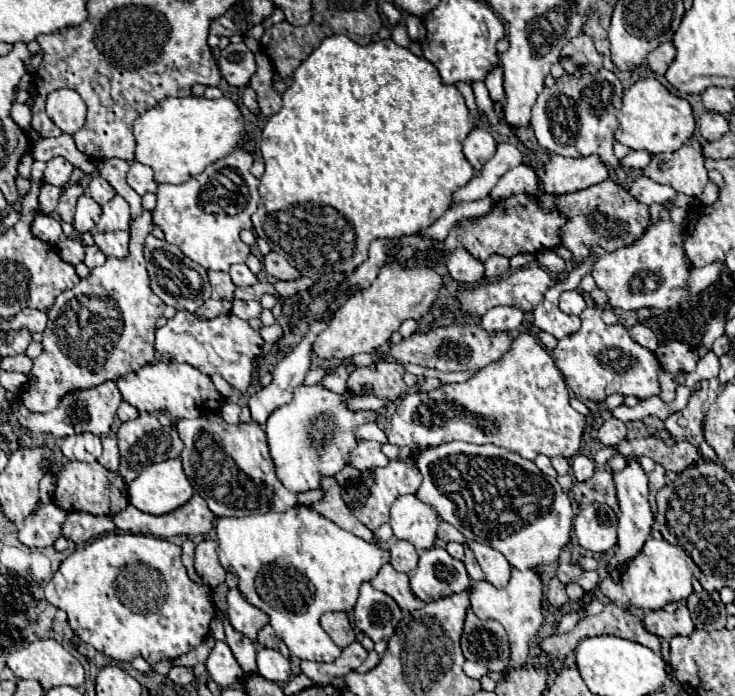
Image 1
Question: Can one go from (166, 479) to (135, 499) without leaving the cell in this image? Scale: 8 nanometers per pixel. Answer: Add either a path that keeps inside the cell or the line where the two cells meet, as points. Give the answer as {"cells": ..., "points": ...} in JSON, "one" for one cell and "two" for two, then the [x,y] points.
{"cells":"one","points":[[148,484]]}

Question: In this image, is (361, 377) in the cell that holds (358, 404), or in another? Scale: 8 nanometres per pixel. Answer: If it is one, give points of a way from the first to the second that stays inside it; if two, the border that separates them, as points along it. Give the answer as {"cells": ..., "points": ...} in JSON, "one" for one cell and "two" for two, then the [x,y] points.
{"cells":"two","points":[[347,393],[351,393],[357,396],[360,395]]}

